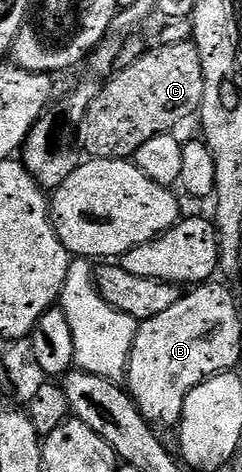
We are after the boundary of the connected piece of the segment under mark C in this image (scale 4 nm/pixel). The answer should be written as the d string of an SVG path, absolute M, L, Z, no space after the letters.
M191 40L184 42L183 44L167 44L162 46L160 44L154 45L155 48L146 49L145 53L140 58L136 58L134 62L122 65L121 71L110 80L109 83L102 85L97 95L94 96L94 100L91 107L91 117L93 119L89 122L89 135L85 138L84 149L88 151L94 158L123 158L126 160L132 159L139 152L139 148L143 148L143 144L147 144L147 140L155 140L155 136L160 134L174 133L178 128L177 125L180 122L185 122L189 117L196 115L201 108L201 101L203 100L203 64L199 64L199 52L197 46Z

